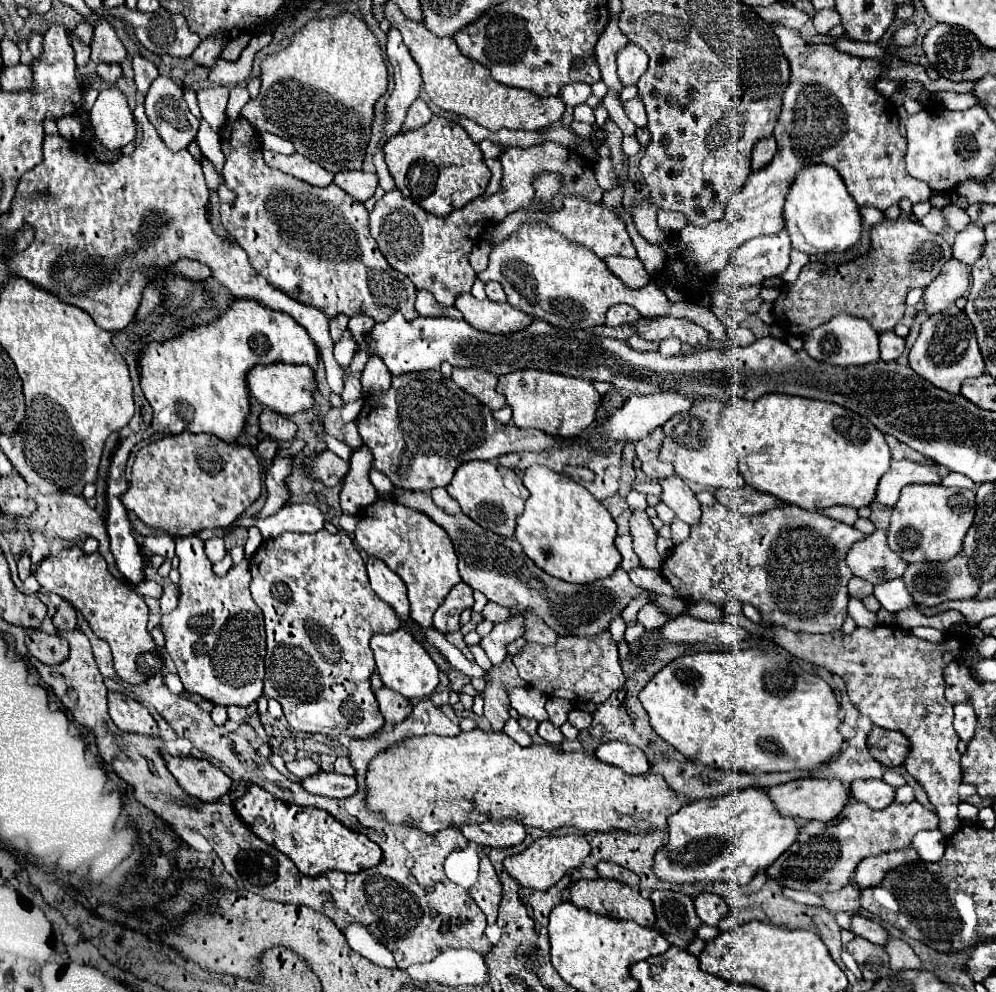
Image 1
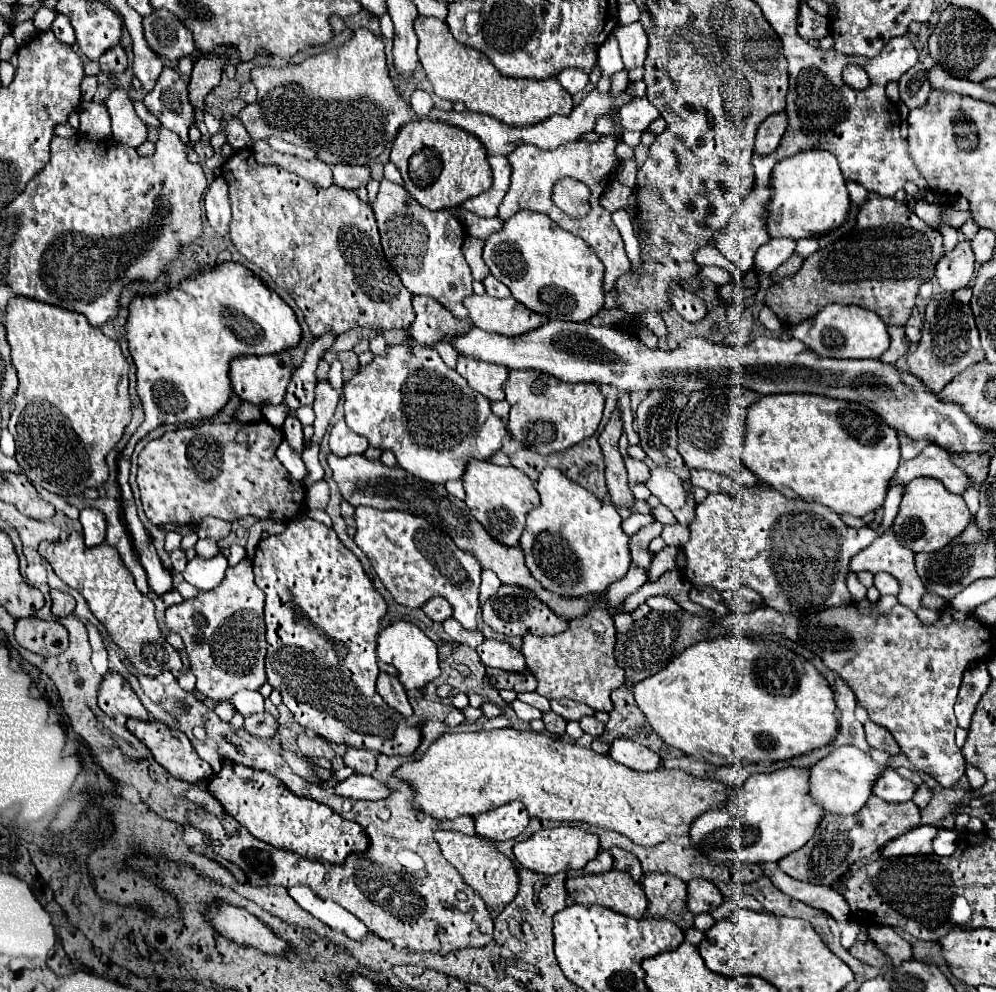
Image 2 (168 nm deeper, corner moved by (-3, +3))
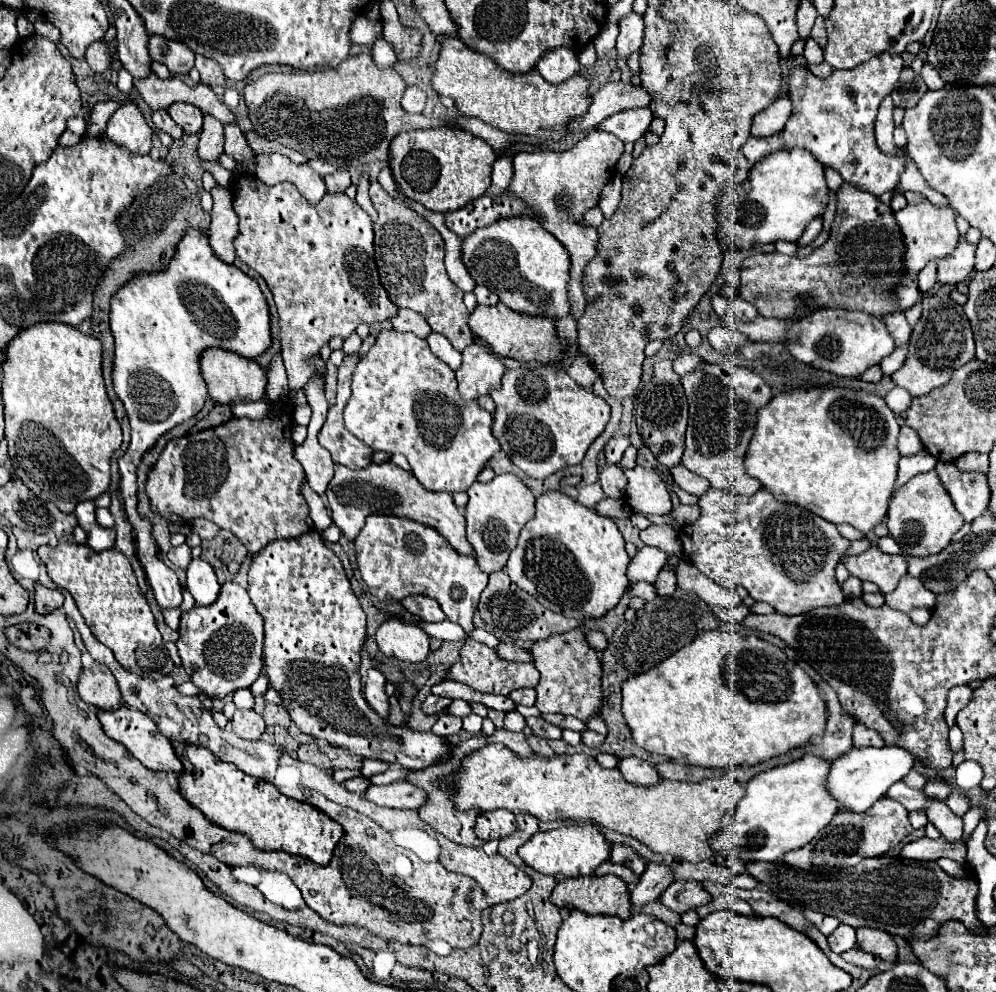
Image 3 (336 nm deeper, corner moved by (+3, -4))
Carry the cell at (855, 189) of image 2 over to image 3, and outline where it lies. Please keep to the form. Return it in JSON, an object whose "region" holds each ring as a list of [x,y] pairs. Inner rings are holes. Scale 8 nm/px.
{"region":[[[824,166],[824,176],[826,176],[826,184],[828,184],[828,188],[834,190],[834,192],[836,192],[836,188],[840,188],[840,184],[844,182],[842,176],[840,176],[834,168],[830,168],[830,166]]]}

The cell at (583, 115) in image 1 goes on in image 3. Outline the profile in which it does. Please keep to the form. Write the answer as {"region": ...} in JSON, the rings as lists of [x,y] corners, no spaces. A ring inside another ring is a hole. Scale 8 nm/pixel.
{"region":[[[650,108],[624,110],[624,112],[614,114],[608,120],[604,120],[598,128],[606,128],[614,136],[618,136],[622,142],[636,142],[648,132],[652,118],[654,118],[654,114]]]}

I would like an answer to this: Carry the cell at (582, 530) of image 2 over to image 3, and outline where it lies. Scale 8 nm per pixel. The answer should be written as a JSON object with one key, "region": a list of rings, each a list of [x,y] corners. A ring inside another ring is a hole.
{"region":[[[546,492],[536,500],[536,516],[522,528],[518,546],[510,552],[504,570],[522,590],[534,596],[548,610],[576,620],[598,620],[604,618],[606,612],[612,610],[626,592],[630,584],[626,578],[628,562],[630,556],[624,550],[624,538],[614,520],[600,516],[562,492]]]}

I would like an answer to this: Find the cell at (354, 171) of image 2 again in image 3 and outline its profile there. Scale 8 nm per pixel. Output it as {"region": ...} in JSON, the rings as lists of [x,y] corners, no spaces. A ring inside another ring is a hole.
{"region":[[[338,170],[338,172],[330,174],[330,176],[326,176],[324,182],[326,182],[326,190],[328,190],[330,194],[344,192],[344,190],[350,186],[350,174],[348,174],[346,170]]]}

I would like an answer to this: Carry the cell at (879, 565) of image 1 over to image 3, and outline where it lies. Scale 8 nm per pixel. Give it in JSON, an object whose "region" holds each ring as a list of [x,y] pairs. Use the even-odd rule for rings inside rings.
{"region":[[[870,546],[860,556],[846,558],[844,566],[858,580],[874,582],[882,594],[892,592],[898,586],[900,578],[906,574],[904,556],[890,556],[876,546]]]}

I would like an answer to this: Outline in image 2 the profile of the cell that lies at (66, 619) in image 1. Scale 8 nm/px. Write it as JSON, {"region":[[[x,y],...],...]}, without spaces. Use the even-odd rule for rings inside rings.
{"region":[[[52,591],[52,601],[54,601],[54,605],[52,605],[54,617],[60,619],[60,617],[68,617],[68,615],[74,613],[76,601],[74,601],[72,595],[62,593],[62,591]]]}

